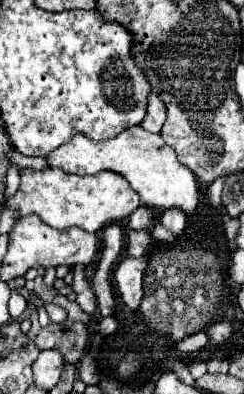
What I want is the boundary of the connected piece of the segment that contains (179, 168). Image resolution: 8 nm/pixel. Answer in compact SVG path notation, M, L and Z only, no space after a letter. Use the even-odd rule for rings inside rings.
M132 126L106 142L90 142L90 138L76 134L70 142L66 142L66 146L60 146L58 150L48 154L48 166L76 174L96 174L100 170L112 170L130 182L130 186L138 192L140 200L146 206L158 208L160 212L178 206L190 216L198 208L200 190L190 168L176 160L176 152L160 138L160 134L150 134L142 126Z

